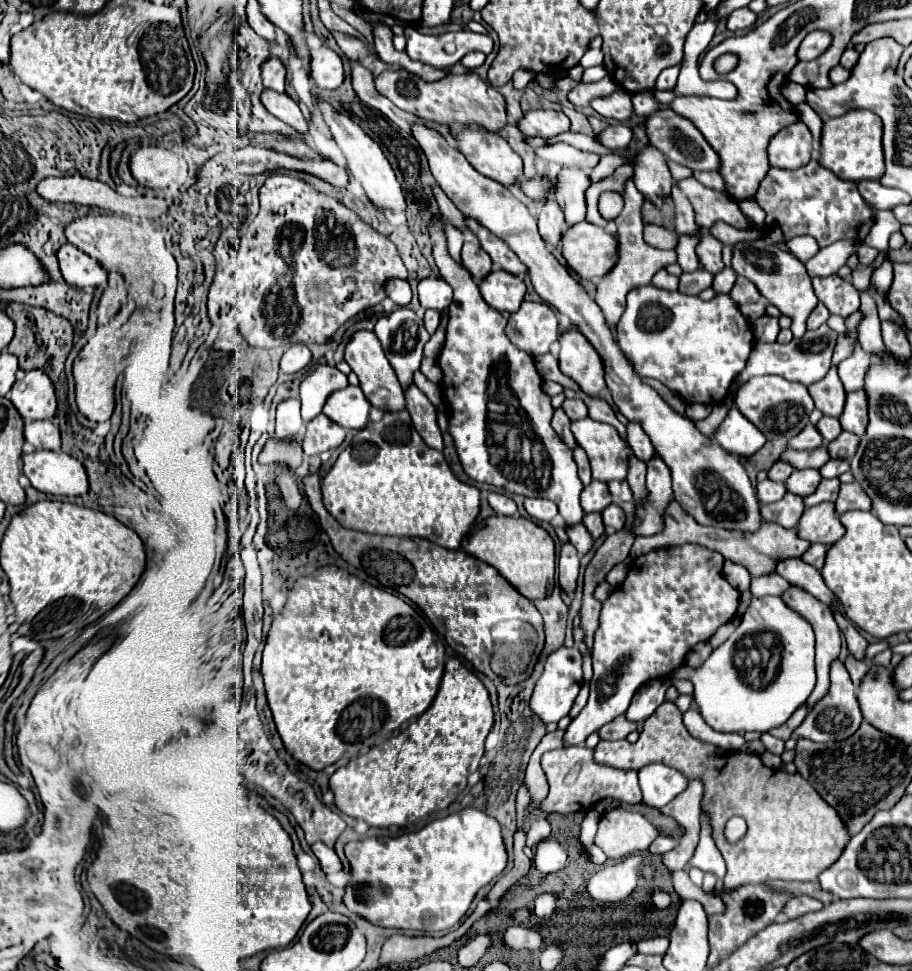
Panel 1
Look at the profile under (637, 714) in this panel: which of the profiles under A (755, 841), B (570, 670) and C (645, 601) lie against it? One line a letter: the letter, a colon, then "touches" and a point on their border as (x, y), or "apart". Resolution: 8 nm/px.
A: touches (654, 710)
B: apart
C: touches (640, 687)

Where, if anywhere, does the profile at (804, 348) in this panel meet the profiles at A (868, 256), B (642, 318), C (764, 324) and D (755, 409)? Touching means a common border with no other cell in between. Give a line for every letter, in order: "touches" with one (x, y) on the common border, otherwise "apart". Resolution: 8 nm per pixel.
A: apart
B: touches (745, 363)
C: touches (765, 342)
D: touches (773, 374)

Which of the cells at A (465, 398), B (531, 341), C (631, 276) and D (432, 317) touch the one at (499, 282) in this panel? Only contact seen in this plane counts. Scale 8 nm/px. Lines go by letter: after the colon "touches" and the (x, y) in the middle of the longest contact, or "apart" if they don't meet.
A: touches (487, 302)
B: touches (518, 308)
C: apart
D: apart

